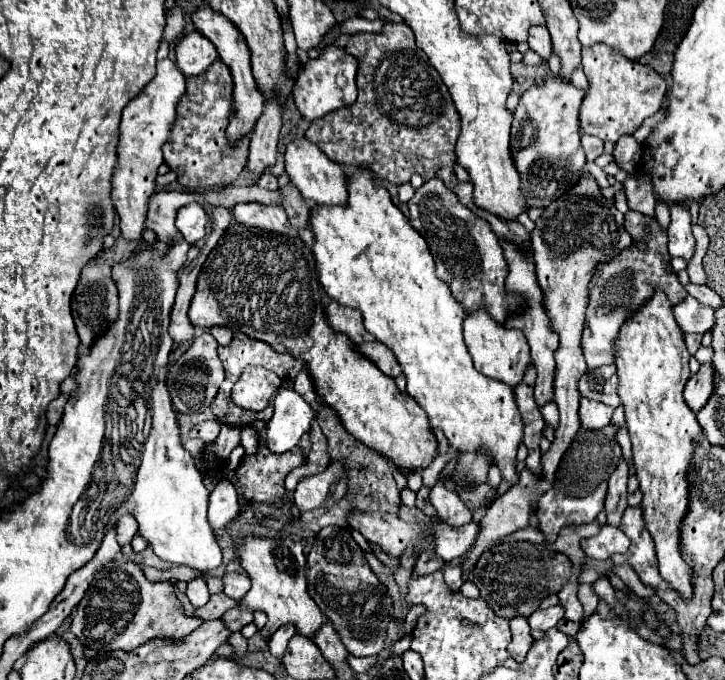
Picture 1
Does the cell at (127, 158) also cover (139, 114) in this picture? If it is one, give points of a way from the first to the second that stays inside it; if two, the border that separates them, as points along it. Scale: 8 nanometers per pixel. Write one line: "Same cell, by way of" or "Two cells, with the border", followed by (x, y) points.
Same cell, by way of (126, 136)

